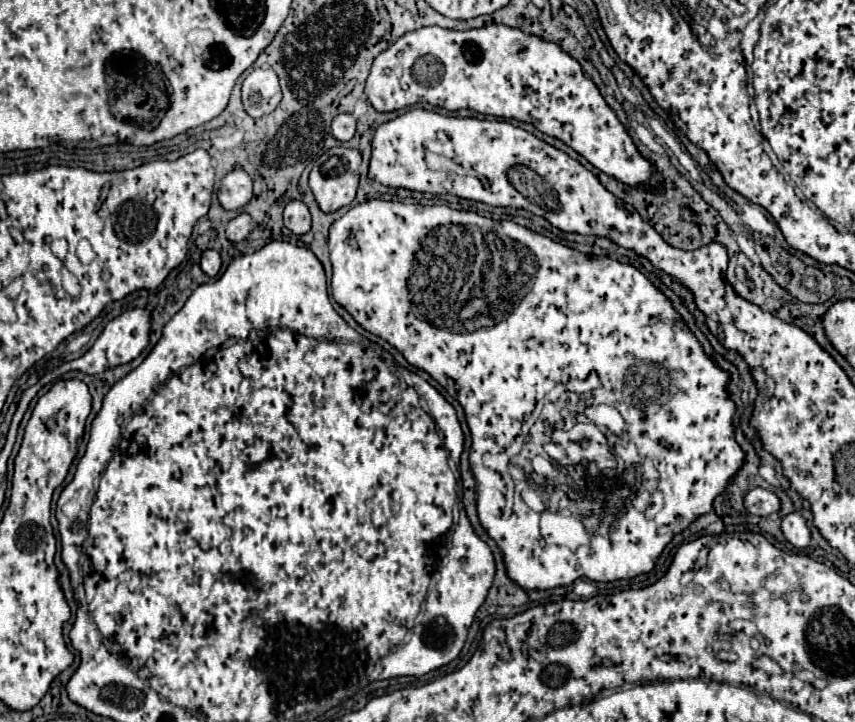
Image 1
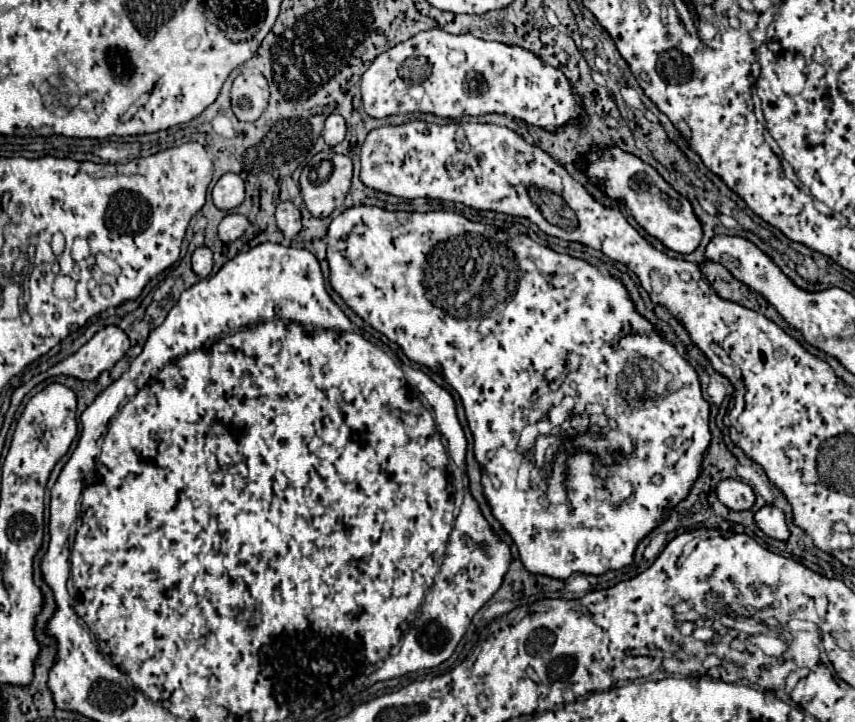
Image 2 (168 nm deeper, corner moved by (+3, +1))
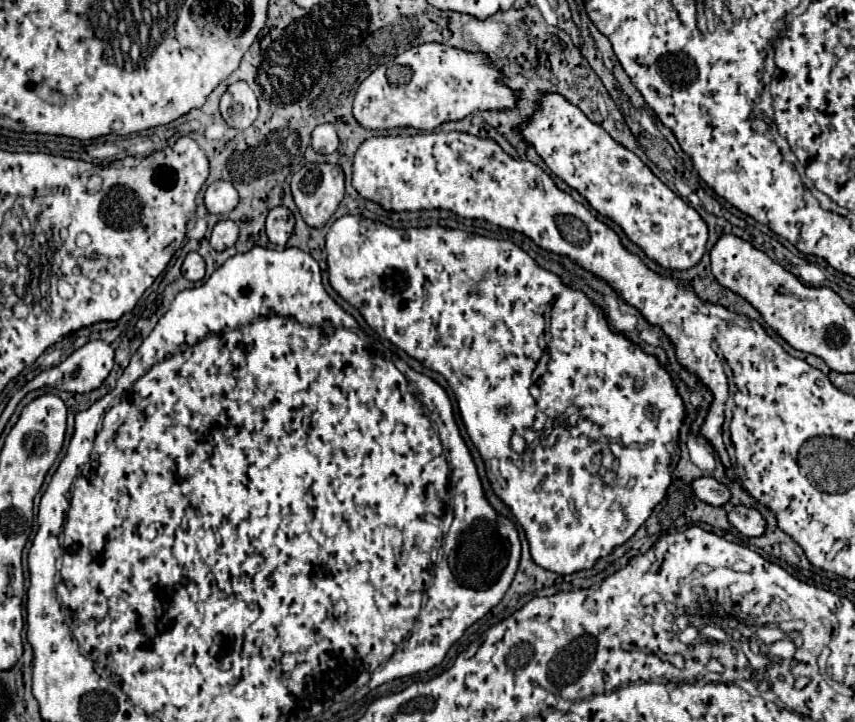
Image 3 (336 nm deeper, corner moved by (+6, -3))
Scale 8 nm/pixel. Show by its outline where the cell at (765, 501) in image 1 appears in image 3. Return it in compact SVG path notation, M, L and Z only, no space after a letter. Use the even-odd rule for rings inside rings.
M699 477L699 479L691 481L691 487L695 489L695 495L701 501L705 501L709 505L715 505L715 507L725 505L729 501L729 497L731 497L729 489L723 483L715 481L713 477Z

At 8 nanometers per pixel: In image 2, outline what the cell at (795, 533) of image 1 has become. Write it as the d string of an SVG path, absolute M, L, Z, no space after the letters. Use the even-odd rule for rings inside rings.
M774 505L762 507L760 511L756 511L754 521L768 537L778 539L778 541L788 541L790 539L790 529L788 529L788 523L786 523L786 515L778 507L774 507Z

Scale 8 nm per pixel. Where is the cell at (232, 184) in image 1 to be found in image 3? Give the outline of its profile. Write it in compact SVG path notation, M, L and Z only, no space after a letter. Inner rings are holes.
M215 181L205 191L205 207L213 215L227 215L239 203L237 189L227 181Z

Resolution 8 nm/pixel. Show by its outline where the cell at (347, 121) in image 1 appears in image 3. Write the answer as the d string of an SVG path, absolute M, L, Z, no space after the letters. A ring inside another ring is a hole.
M323 123L323 125L317 125L311 133L311 147L315 153L323 153L323 155L329 155L337 149L339 145L339 139L337 139L337 131L331 123Z

